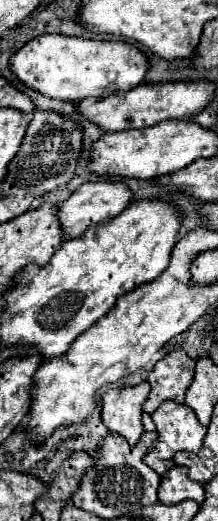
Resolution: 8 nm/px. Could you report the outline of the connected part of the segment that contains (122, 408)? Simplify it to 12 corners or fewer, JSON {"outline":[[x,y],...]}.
{"outline":[[148,382],[102,394],[108,428],[140,440]]}

